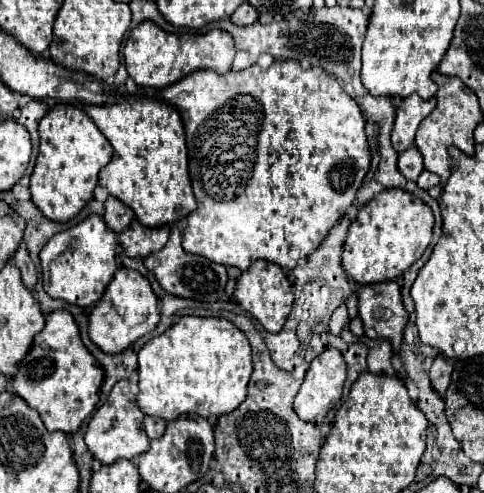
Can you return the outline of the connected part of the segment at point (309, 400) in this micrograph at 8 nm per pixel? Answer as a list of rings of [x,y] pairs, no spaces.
[[[326,347],[308,367],[304,383],[296,395],[294,411],[304,421],[322,421],[342,399],[346,363],[338,349]]]

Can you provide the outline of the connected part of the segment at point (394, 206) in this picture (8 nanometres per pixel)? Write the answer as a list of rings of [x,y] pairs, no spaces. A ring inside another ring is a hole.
[[[384,189],[352,221],[342,253],[342,269],[360,285],[390,281],[402,275],[430,245],[434,215],[422,199],[402,189]]]

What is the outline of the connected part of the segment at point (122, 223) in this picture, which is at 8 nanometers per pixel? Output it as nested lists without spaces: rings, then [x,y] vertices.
[[[108,197],[106,199],[106,213],[104,213],[104,221],[106,225],[116,231],[122,233],[134,219],[134,211],[130,207],[126,207],[124,203],[120,203],[116,197]]]

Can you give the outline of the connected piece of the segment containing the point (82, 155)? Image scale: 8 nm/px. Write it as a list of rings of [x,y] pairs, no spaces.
[[[56,103],[40,121],[40,153],[30,177],[34,205],[54,221],[70,221],[92,199],[98,173],[112,159],[112,145],[98,131],[84,109],[70,103]]]

